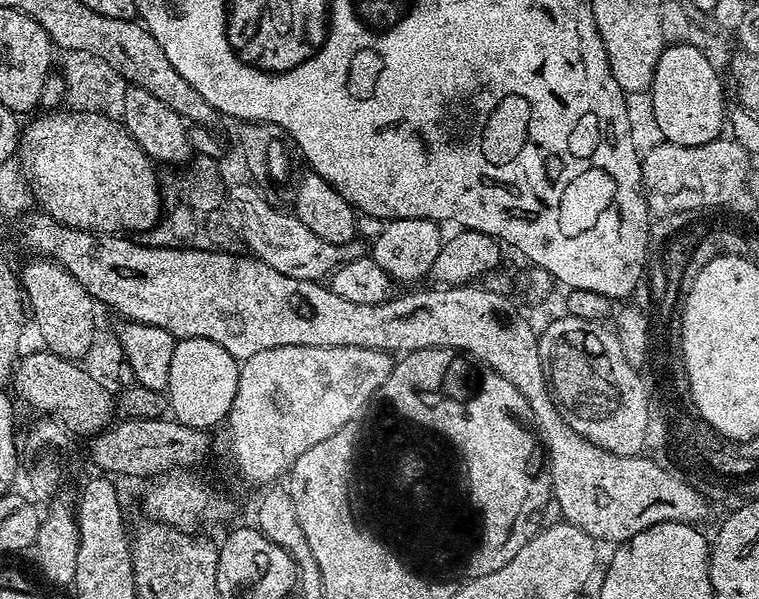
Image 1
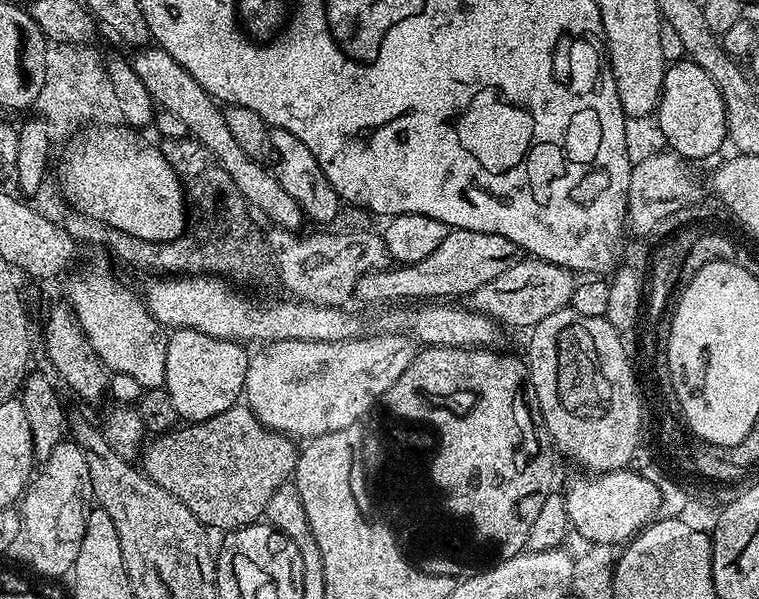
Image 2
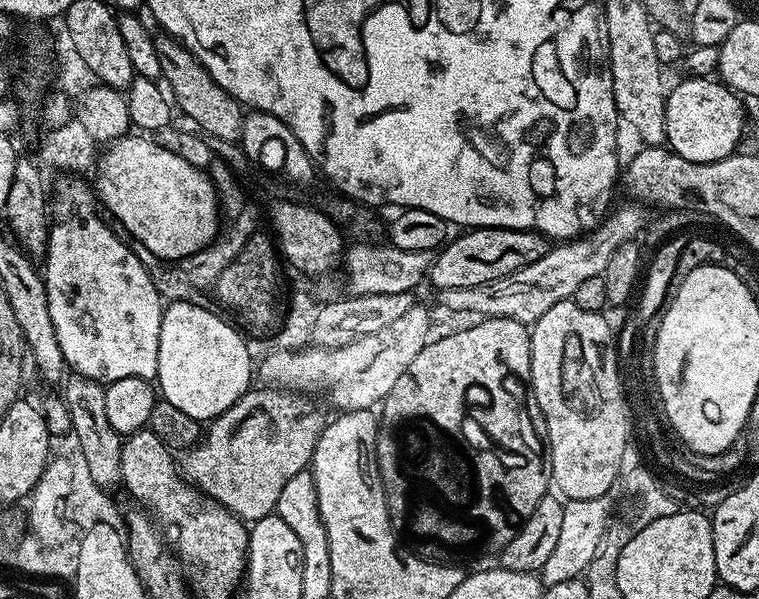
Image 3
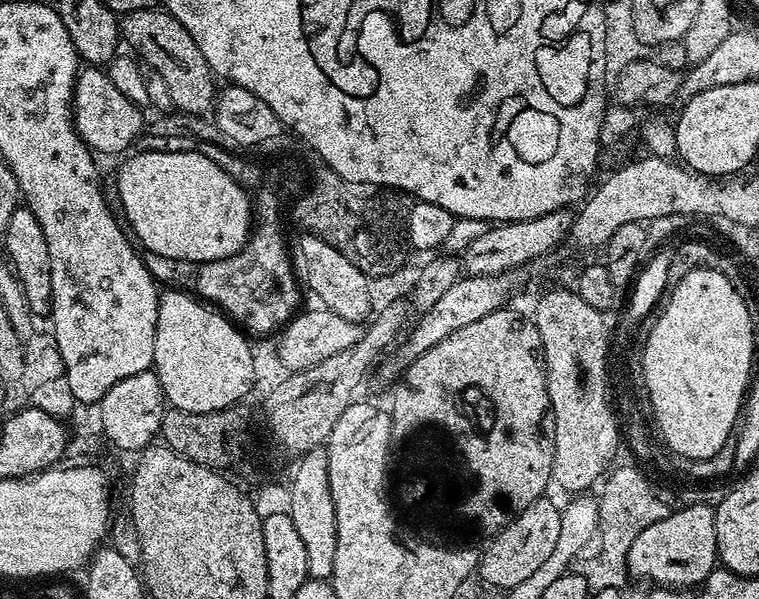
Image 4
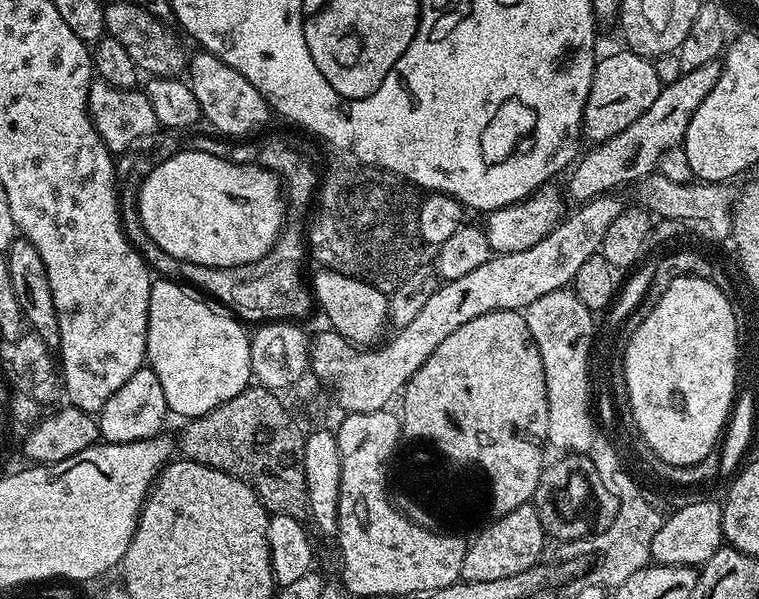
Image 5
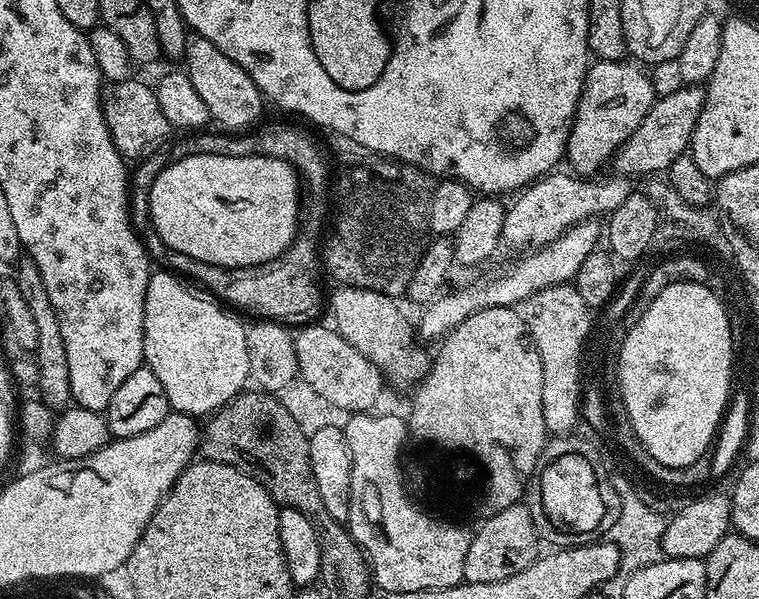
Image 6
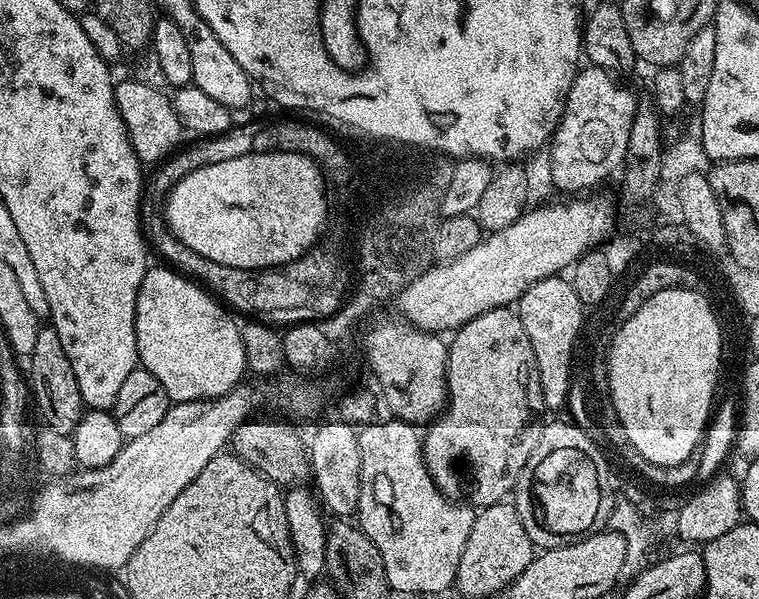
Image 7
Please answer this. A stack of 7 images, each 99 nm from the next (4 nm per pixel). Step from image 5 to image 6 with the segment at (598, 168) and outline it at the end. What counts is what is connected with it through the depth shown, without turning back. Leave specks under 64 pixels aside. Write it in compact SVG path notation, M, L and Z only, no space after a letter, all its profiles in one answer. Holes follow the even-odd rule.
M685 86L674 94L659 97L645 114L644 121L616 152L616 172L648 176L651 172L667 173L671 164L689 151L692 142L692 132L700 117L704 105L705 89L700 86Z

